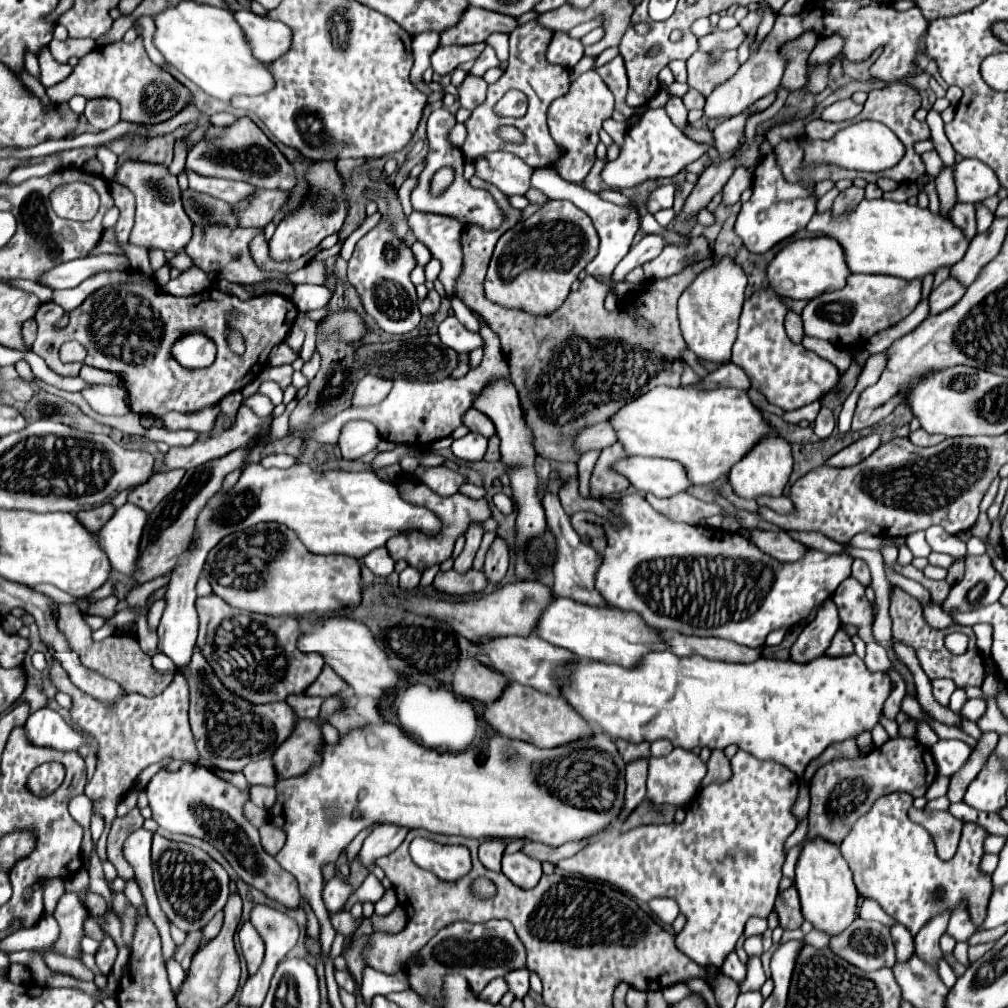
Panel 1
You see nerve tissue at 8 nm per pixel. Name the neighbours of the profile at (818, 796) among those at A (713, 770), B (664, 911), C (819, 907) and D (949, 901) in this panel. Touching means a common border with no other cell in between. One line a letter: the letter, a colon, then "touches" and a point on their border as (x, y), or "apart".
A: apart
B: apart
C: touches (824, 839)
D: touches (872, 806)

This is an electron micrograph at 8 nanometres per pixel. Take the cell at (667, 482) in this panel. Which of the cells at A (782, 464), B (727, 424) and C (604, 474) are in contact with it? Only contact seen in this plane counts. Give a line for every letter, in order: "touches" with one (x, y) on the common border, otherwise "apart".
A: apart
B: touches (666, 458)
C: touches (621, 473)

